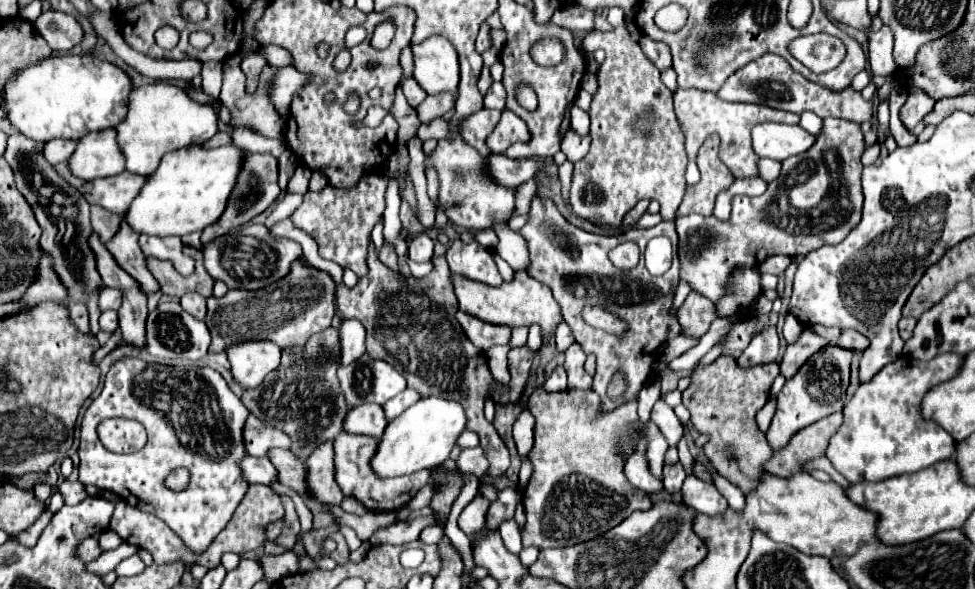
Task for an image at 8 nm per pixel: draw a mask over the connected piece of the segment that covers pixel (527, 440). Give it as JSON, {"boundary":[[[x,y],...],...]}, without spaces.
{"boundary":[[[524,410],[518,416],[518,420],[514,422],[514,442],[518,446],[520,456],[528,456],[528,452],[532,450],[532,444],[534,444],[532,426],[534,426],[534,420],[532,420],[532,414],[528,410]]]}

